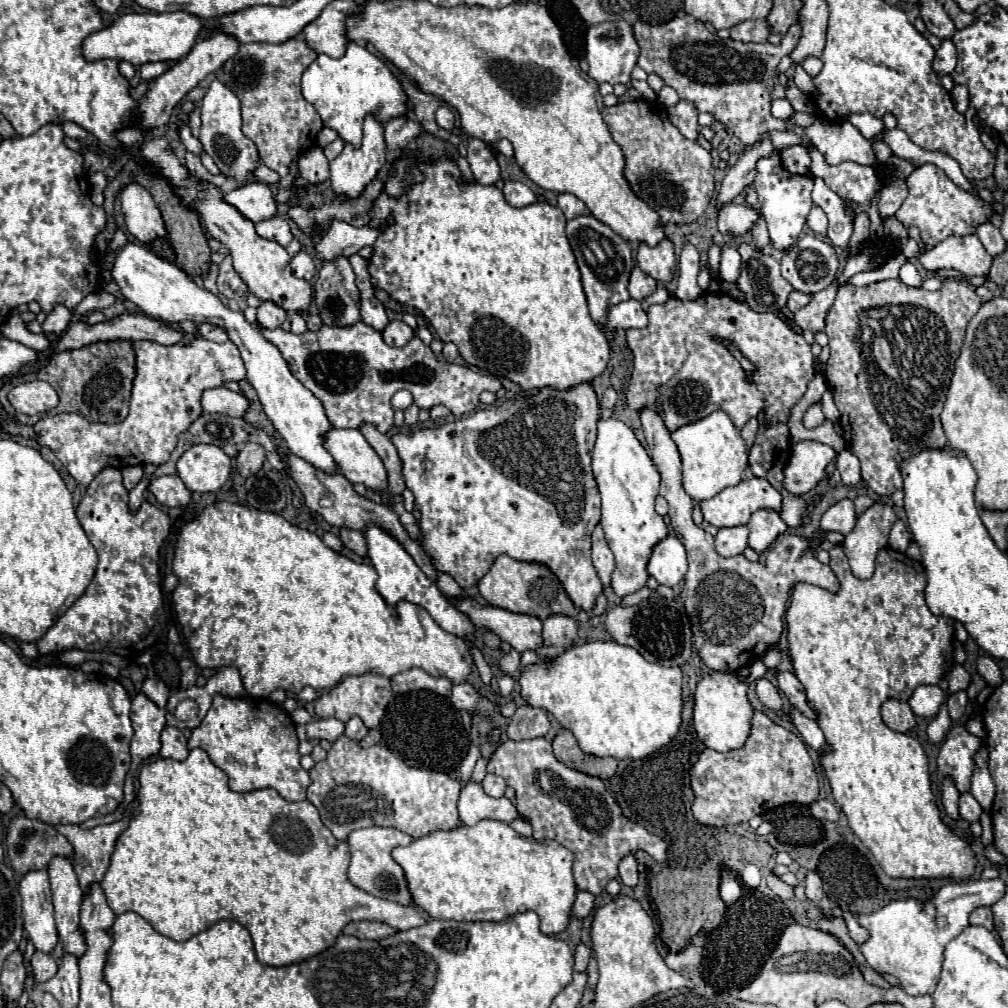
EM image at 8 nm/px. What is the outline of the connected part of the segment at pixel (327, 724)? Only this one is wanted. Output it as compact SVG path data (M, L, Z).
M326 718L326 720L316 720L306 726L308 728L308 738L310 740L328 740L336 742L338 736L344 734L344 724L336 718Z

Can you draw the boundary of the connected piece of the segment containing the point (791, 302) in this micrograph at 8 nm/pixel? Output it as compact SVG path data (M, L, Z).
M794 290L794 292L790 292L790 296L788 296L788 304L786 304L786 306L790 308L790 312L796 312L798 308L806 306L810 300L812 300L812 296L808 296L808 294L804 294L804 292Z

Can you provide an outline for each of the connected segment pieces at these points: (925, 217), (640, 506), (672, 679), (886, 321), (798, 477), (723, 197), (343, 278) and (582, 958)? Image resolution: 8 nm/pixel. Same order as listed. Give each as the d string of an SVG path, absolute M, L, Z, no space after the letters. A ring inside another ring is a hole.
M934 164L918 166L908 178L908 198L896 212L896 218L908 228L918 226L920 236L926 250L932 250L938 242L942 242L948 236L964 236L974 234L976 228L984 222L988 222L994 216L994 206L990 202L984 202L980 196L970 194L962 188L958 188L946 174Z
M616 418L598 420L598 438L592 448L592 472L598 482L598 492L602 496L600 524L604 528L606 542L616 558L612 588L620 598L624 598L644 588L648 580L646 564L650 558L650 550L668 534L662 516L654 510L660 474L634 432Z
M596 640L596 642L584 642L584 644L574 644L570 646L564 654L552 658L552 660L540 660L536 664L528 664L526 668L522 668L520 672L520 678L518 678L518 684L520 684L520 694L524 698L526 704L534 706L534 708L542 708L546 712L550 712L560 724L562 728L570 730L574 734L574 738L578 740L578 746L584 754L590 754L590 756L598 756L598 758L606 758L606 756L612 756L616 760L622 760L622 758L644 758L644 756L650 756L654 754L656 750L660 750L662 746L666 746L678 732L680 728L680 714L682 714L682 670L680 668L666 668L666 666L660 666L660 664L652 664L648 662L642 654L638 654L634 648L630 646L622 646L614 640Z
M944 278L942 288L936 292L910 288L900 280L882 280L862 288L852 284L840 286L832 308L826 314L830 358L824 376L834 394L836 408L842 414L840 426L844 430L846 448L858 456L862 480L878 496L890 496L894 490L902 488L898 466L904 458L914 456L924 448L942 448L946 444L940 412L946 402L954 362L960 356L966 324L978 308L980 304L974 286L958 278Z
M804 440L792 446L792 456L784 468L784 486L788 492L804 496L812 492L824 478L826 466L836 460L838 452L832 446Z
M764 138L760 140L758 146L752 146L750 150L746 150L738 158L738 162L726 170L726 176L722 180L722 188L718 194L718 208L728 200L736 198L748 184L752 184L752 180L756 178L756 160L764 156L772 156L772 152L774 152L772 140Z
M336 258L334 262L324 262L318 280L314 284L314 296L316 296L316 306L320 312L320 318L328 326L350 326L360 320L360 292L354 284L354 272L348 262L348 258Z
M580 944L580 946L576 948L576 952L574 952L574 958L576 958L574 970L576 970L576 972L584 972L586 966L588 966L588 960L590 960L590 948L584 946L584 944Z

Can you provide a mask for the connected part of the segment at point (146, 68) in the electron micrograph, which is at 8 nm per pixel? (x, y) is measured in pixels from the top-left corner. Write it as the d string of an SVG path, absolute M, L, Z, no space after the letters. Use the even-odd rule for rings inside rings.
M148 62L148 64L140 66L140 76L142 76L142 80L150 82L150 80L158 78L160 74L164 74L168 68L170 68L168 62Z

